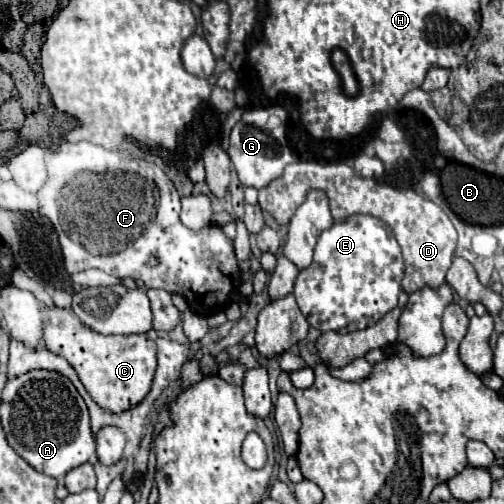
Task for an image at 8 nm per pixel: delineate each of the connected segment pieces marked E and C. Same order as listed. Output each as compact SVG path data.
M352 215L320 233L312 265L298 273L298 279L294 283L294 297L310 327L318 329L320 333L350 333L378 323L388 311L392 311L392 307L398 305L402 279L404 259L400 255L400 245L396 243L396 235L392 235L392 229L374 215Z
M46 307L44 343L68 359L92 399L106 411L120 413L140 403L150 391L156 369L156 343L148 335L98 335L76 319L70 309Z

